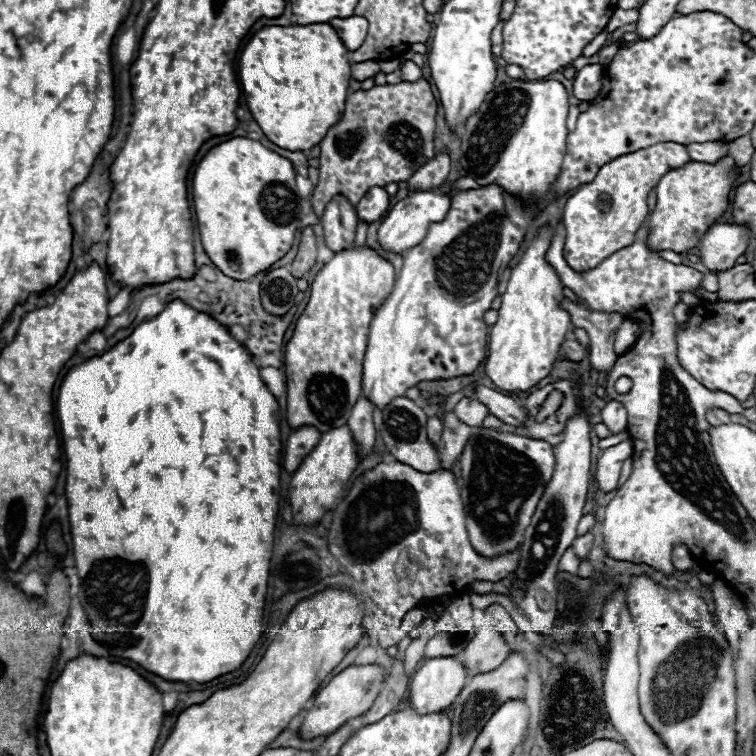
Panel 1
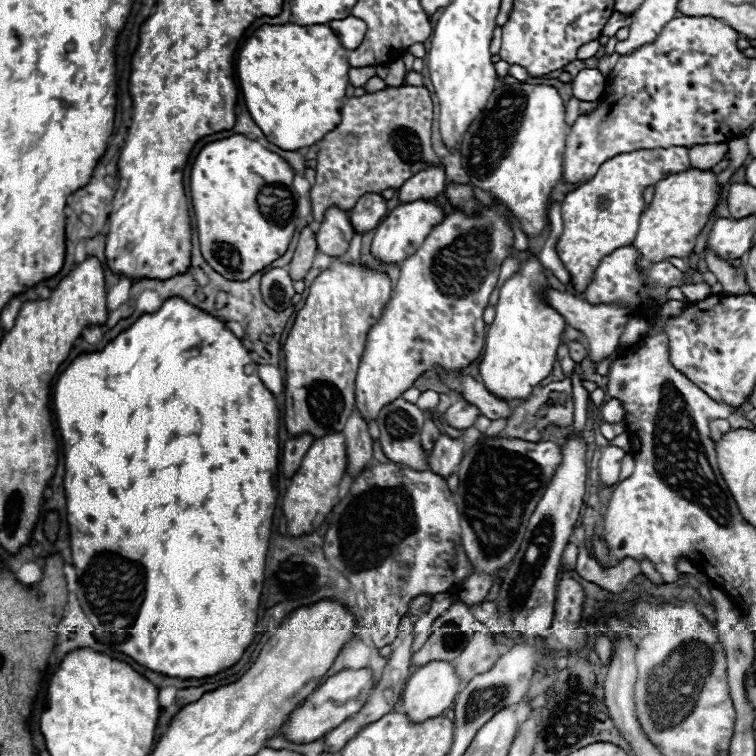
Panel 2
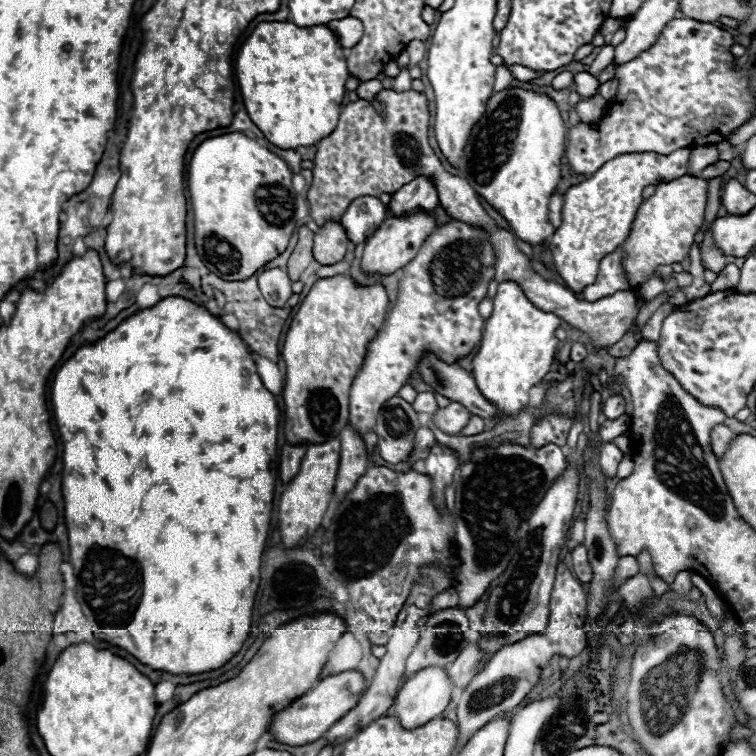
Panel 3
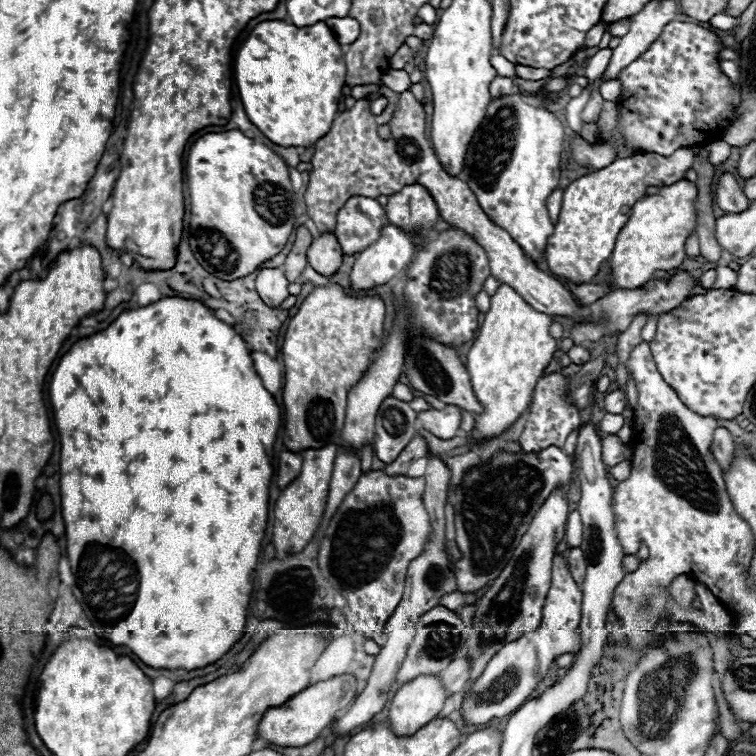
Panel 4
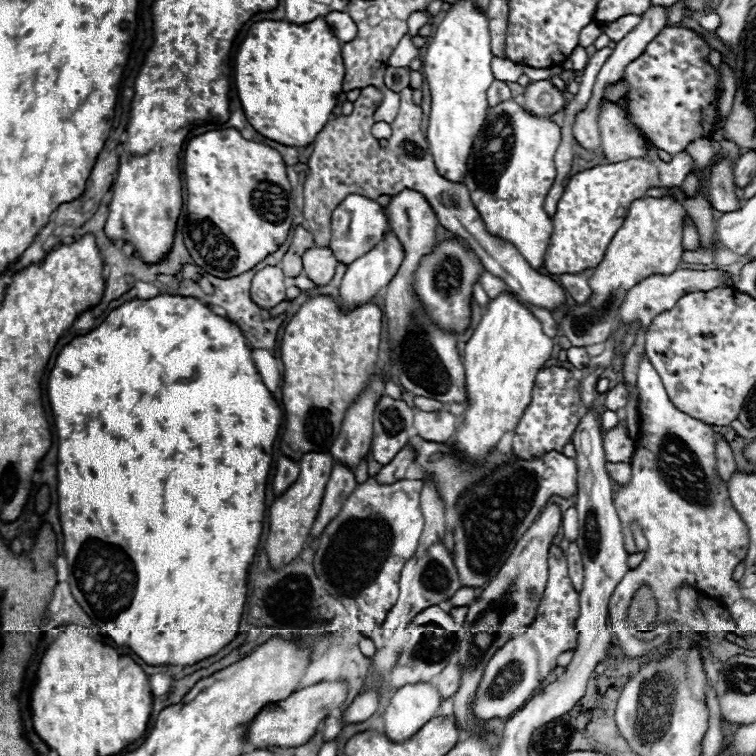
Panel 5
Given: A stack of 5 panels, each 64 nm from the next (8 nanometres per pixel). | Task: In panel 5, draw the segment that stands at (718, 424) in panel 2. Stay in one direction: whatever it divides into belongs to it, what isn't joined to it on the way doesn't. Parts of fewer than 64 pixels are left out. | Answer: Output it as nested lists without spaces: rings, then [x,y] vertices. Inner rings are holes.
[[[716,438],[716,460],[718,460],[718,476],[722,478],[722,482],[724,484],[728,484],[728,480],[732,478],[732,474],[734,474],[734,470],[736,470],[736,464],[734,464],[734,454],[732,454],[732,450],[730,450],[730,446],[724,442],[724,440],[720,440],[720,438]]]

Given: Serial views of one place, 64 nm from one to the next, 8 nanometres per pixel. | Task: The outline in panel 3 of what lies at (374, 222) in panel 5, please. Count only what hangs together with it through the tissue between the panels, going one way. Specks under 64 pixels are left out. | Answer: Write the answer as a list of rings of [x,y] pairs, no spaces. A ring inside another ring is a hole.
[[[360,196],[350,202],[340,218],[342,228],[352,244],[364,244],[370,230],[376,230],[386,220],[386,206],[374,196]]]

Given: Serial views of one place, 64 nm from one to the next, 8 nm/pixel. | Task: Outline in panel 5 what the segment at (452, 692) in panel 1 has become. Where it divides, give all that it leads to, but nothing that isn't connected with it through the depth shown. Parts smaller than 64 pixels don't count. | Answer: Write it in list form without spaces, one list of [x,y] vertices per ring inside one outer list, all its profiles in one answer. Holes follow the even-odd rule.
[[[426,682],[398,688],[382,714],[384,734],[392,742],[404,742],[412,738],[412,734],[416,734],[416,730],[420,730],[428,718],[436,716],[440,702],[442,698],[436,688]]]

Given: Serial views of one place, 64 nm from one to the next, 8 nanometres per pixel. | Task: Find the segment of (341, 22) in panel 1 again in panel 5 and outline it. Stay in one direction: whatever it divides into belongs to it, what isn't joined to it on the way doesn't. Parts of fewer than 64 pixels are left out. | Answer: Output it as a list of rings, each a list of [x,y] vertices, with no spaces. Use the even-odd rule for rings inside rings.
[[[330,12],[324,16],[324,20],[328,22],[328,26],[332,28],[332,32],[336,34],[336,38],[340,38],[340,42],[350,42],[356,36],[356,24],[354,20],[346,14],[346,12]]]

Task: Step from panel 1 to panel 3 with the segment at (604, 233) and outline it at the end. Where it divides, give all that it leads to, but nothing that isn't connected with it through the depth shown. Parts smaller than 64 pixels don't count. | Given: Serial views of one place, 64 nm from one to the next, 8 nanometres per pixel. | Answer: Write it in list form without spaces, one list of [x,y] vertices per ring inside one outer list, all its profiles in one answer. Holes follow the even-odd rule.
[[[690,148],[674,150],[668,156],[656,152],[622,154],[606,162],[598,172],[588,176],[564,192],[562,224],[548,238],[554,268],[572,292],[582,292],[598,274],[598,264],[604,256],[614,252],[628,236],[630,224],[642,204],[642,190],[650,184],[670,182],[686,174],[690,162]]]

